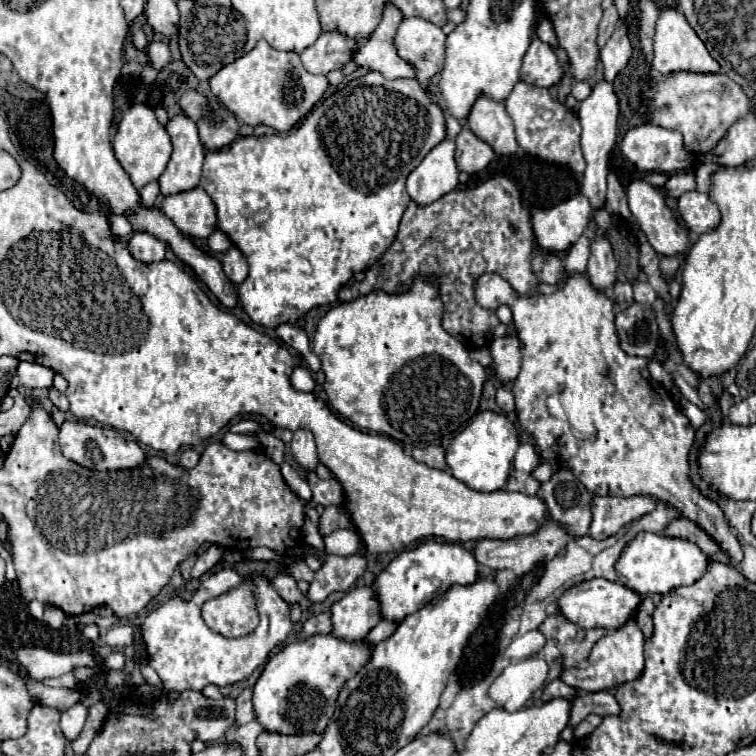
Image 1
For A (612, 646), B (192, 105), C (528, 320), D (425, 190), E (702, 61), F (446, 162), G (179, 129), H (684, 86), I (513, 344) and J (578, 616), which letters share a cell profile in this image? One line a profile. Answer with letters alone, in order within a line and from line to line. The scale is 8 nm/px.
A
B
C
D F
E
G
H
I
J

